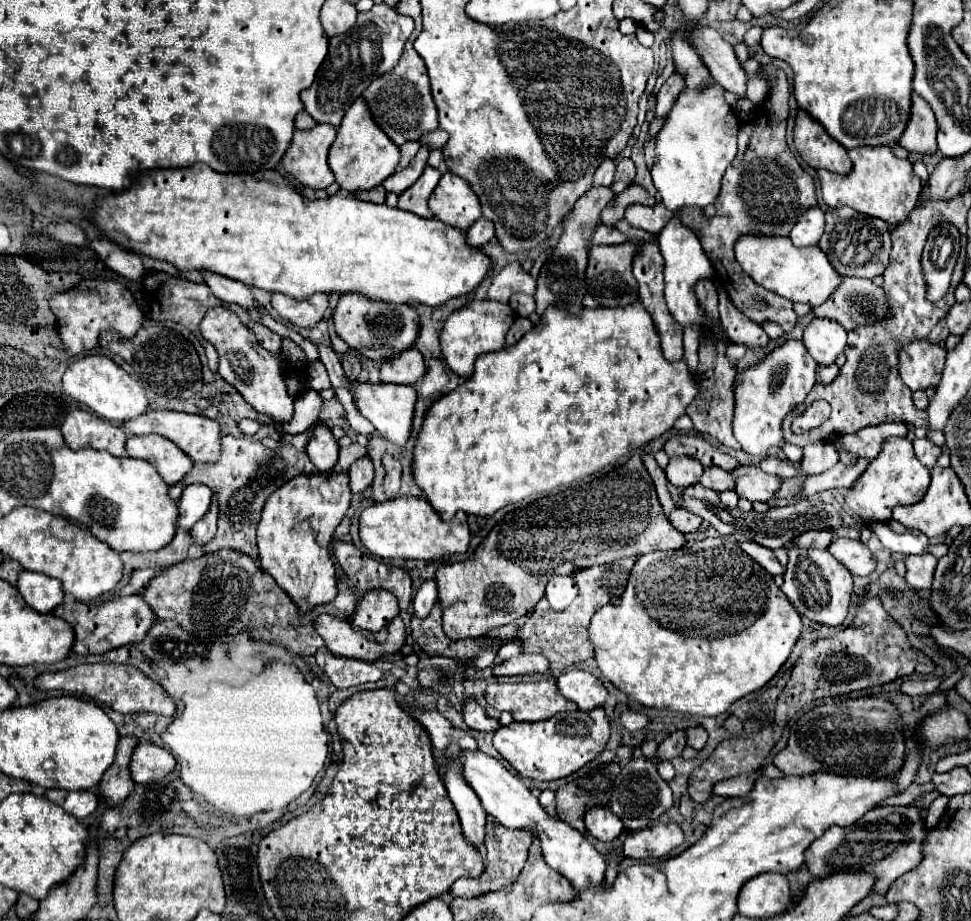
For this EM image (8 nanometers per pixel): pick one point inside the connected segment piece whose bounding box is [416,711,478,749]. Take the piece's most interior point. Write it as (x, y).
(441, 731)

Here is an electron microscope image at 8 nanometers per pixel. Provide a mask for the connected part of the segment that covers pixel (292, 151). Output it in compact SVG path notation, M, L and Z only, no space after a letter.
M316 123L312 129L294 131L294 139L282 157L284 169L306 187L326 189L334 183L334 173L326 161L334 139L334 125Z

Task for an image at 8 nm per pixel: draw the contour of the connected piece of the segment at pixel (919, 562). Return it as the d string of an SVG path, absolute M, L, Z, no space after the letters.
M922 553L922 555L910 555L906 557L906 581L910 587L916 591L920 589L930 589L932 585L932 575L936 569L936 557L932 553Z

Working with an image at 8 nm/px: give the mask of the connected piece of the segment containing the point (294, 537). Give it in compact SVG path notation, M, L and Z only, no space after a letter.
M342 471L298 475L276 489L262 507L256 527L260 565L292 597L300 611L328 603L336 597L336 569L328 553L334 529L350 507L348 475Z

